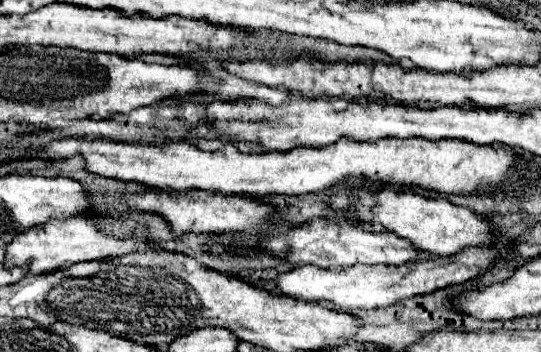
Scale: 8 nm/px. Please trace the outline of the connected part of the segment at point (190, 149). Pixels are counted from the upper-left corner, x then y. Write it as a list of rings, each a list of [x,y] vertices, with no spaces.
[[[70,137],[52,141],[48,145],[34,145],[32,151],[38,151],[38,155],[46,161],[62,161],[76,155],[82,155],[84,169],[102,177],[120,179],[120,181],[138,181],[146,187],[164,189],[164,191],[192,191],[202,189],[210,193],[226,193],[226,195],[272,195],[272,193],[286,193],[286,195],[304,195],[322,191],[330,185],[344,183],[350,177],[362,177],[368,181],[380,181],[380,183],[392,183],[392,185],[410,185],[410,187],[424,187],[444,193],[472,193],[484,183],[500,183],[508,179],[508,171],[516,165],[516,155],[508,149],[494,149],[484,145],[474,145],[458,139],[440,139],[440,141],[428,141],[428,139],[378,139],[368,143],[356,143],[352,139],[340,139],[338,143],[322,149],[312,147],[298,147],[286,153],[270,151],[262,155],[248,155],[240,153],[234,145],[224,145],[218,151],[202,151],[196,145],[188,141],[162,141],[162,143],[140,143],[140,141],[112,141],[106,137]]]

